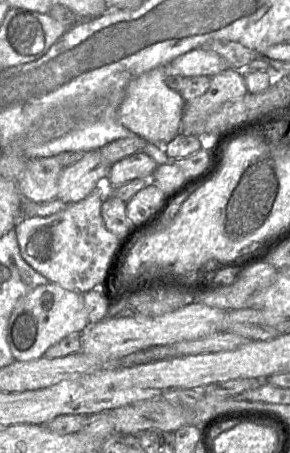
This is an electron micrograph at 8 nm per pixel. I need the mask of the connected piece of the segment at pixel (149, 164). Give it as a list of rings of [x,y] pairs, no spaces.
[[[137,152],[110,166],[106,188],[116,187],[137,178],[151,178],[157,163],[146,153]]]

